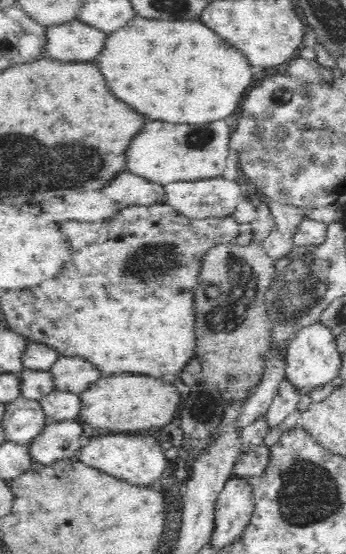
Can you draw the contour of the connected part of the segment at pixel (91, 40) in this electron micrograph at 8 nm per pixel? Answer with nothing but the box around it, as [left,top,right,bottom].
[44,18,107,62]

